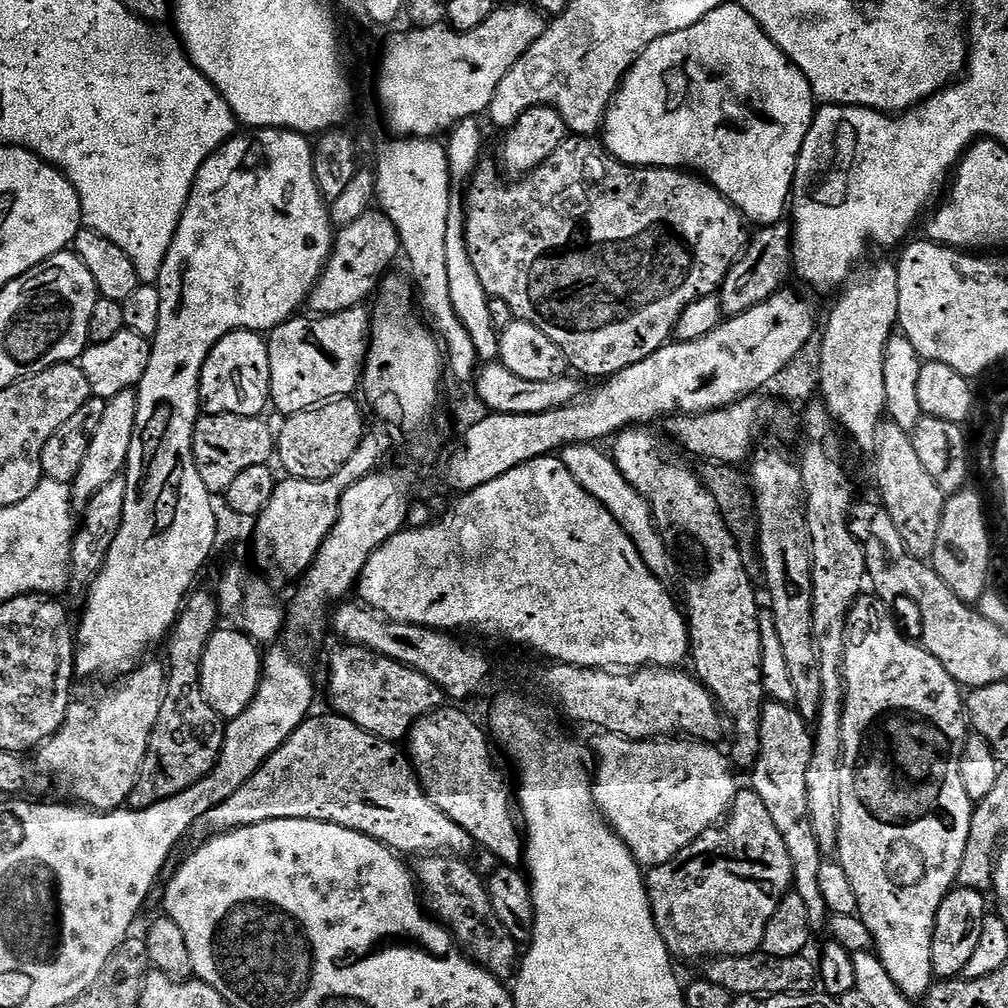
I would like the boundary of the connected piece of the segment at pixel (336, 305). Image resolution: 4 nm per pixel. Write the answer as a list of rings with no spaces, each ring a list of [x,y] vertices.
[[[379,210],[362,214],[356,222],[350,222],[350,226],[335,233],[332,253],[328,255],[322,274],[307,298],[307,311],[317,316],[329,316],[361,307],[365,303],[364,299],[379,286],[384,271],[396,259],[399,261],[401,256],[400,239],[394,222],[390,222],[390,218],[386,218],[386,214]]]

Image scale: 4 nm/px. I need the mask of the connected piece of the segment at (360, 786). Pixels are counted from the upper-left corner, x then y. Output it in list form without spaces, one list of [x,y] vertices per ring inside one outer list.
[[[327,714],[328,716],[316,715],[309,715],[308,719],[301,722],[298,730],[294,730],[294,734],[290,734],[290,738],[286,738],[286,742],[282,747],[274,750],[274,754],[270,754],[270,758],[266,758],[266,762],[262,762],[260,769],[246,782],[242,782],[242,787],[234,790],[234,794],[230,794],[230,798],[226,798],[226,802],[218,802],[218,806],[214,806],[214,810],[210,810],[205,814],[202,821],[202,828],[204,827],[208,831],[208,834],[233,832],[235,828],[258,826],[258,822],[298,818],[299,820],[317,820],[318,822],[326,822],[327,824],[337,824],[343,828],[361,832],[370,838],[374,838],[379,844],[386,845],[387,848],[392,849],[397,854],[409,852],[412,858],[438,856],[441,854],[451,854],[457,858],[464,858],[469,855],[467,853],[468,851],[473,851],[474,845],[470,834],[466,834],[466,830],[462,830],[462,826],[458,826],[458,822],[450,822],[450,818],[446,818],[446,814],[442,814],[442,810],[438,810],[438,806],[434,806],[434,802],[430,802],[430,798],[424,793],[424,788],[421,786],[419,778],[416,777],[416,769],[413,768],[411,759],[405,755],[399,743],[378,738],[374,734],[362,730],[362,726],[350,722],[344,716],[337,716],[335,714]]]

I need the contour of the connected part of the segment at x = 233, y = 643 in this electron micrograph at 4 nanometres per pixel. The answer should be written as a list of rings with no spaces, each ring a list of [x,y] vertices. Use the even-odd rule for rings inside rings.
[[[217,630],[208,640],[200,666],[200,690],[206,702],[225,721],[242,714],[258,690],[262,656],[256,651],[258,648],[252,637],[235,630]]]

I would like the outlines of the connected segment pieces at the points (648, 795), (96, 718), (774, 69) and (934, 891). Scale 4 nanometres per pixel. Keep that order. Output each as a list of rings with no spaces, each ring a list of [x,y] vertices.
[[[607,734],[599,738],[601,740],[596,744],[596,756],[600,761],[596,764],[596,772],[594,768],[594,779],[591,781],[592,798],[596,801],[600,815],[608,821],[620,841],[632,851],[632,856],[645,869],[670,862],[670,858],[690,846],[690,842],[727,817],[738,791],[737,773],[730,767],[725,753],[723,756],[716,746],[691,738],[628,740],[625,736]]]
[[[149,659],[121,675],[113,688],[105,690],[101,696],[93,700],[73,699],[68,707],[62,726],[51,738],[44,741],[38,749],[38,764],[52,776],[57,776],[64,783],[71,799],[77,805],[93,809],[97,812],[114,812],[127,805],[130,794],[140,776],[142,762],[146,758],[146,750],[150,742],[150,734],[154,730],[154,722],[158,722],[158,710],[162,710],[166,668],[163,663]]]
[[[726,2],[718,10],[710,10],[710,14],[702,18],[702,22],[694,22],[694,26],[678,30],[678,34],[666,34],[666,38],[658,38],[650,42],[650,46],[646,46],[644,53],[624,75],[624,81],[604,116],[602,143],[614,159],[621,160],[624,164],[633,164],[635,168],[675,168],[699,174],[740,211],[745,221],[752,223],[753,220],[756,226],[767,226],[781,223],[789,211],[792,182],[796,178],[796,163],[800,157],[802,142],[812,125],[813,115],[814,97],[810,82],[806,82],[802,70],[798,70],[798,66],[792,64],[788,55],[766,35],[762,26],[758,26],[758,22],[754,22],[754,18],[750,18],[750,14],[742,10],[740,3]]]
[[[861,595],[848,611],[848,629],[844,634],[844,713],[842,714],[842,748],[840,754],[840,773],[838,774],[838,790],[840,791],[840,825],[838,826],[838,846],[836,852],[842,870],[846,870],[850,883],[854,886],[854,894],[858,894],[858,915],[860,921],[870,930],[874,951],[879,956],[882,966],[890,978],[894,978],[894,986],[902,990],[909,1000],[916,1002],[918,998],[927,997],[934,983],[932,970],[932,935],[934,922],[938,914],[938,906],[942,906],[942,898],[951,892],[956,884],[956,875],[962,866],[962,853],[966,850],[966,838],[970,838],[970,818],[974,801],[966,794],[966,786],[962,786],[962,766],[960,759],[964,753],[964,743],[970,735],[966,723],[966,704],[962,699],[961,685],[956,683],[950,674],[946,674],[946,666],[938,662],[919,643],[907,640],[900,633],[894,617],[888,608],[879,600],[881,597]]]

